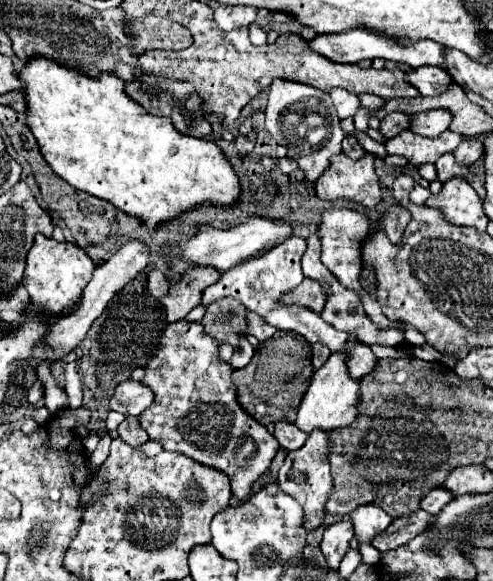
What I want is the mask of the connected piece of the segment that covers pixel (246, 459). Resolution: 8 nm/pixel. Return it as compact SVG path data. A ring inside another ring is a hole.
M188 321L170 323L162 333L160 347L154 359L150 359L146 369L148 373L142 379L142 383L154 389L156 399L140 415L140 427L148 433L152 441L158 441L166 451L188 455L190 459L202 465L224 471L230 477L232 493L238 499L244 499L250 493L252 483L270 467L270 461L278 451L278 441L274 439L272 433L268 433L264 425L260 425L254 417L250 417L238 403L238 393L232 381L234 369L228 361L220 361L218 343L214 343L214 337L206 335L200 323L188 323Z

